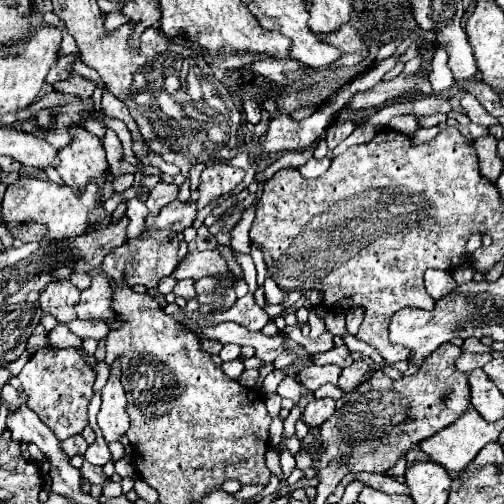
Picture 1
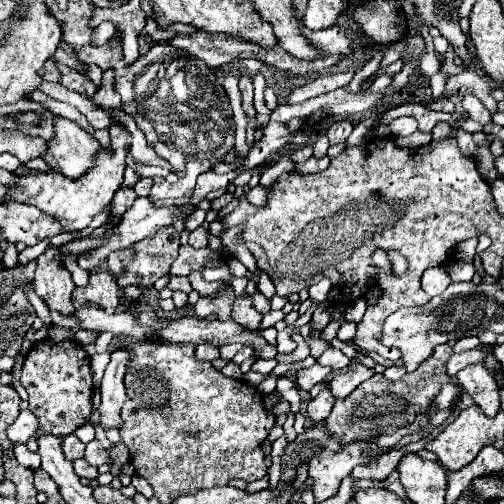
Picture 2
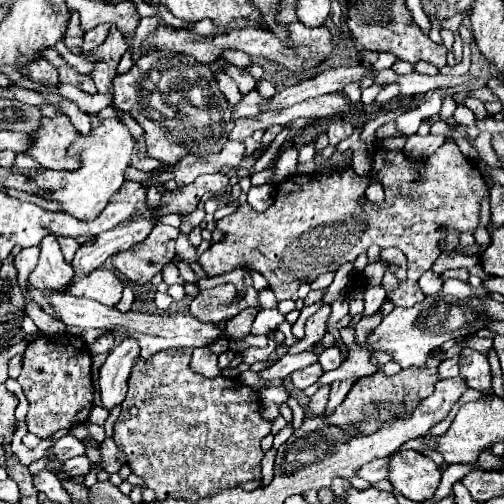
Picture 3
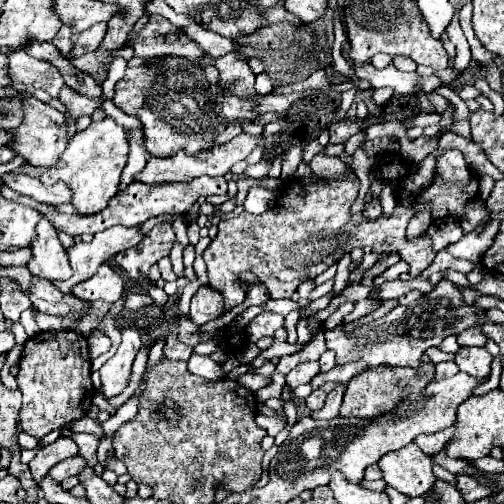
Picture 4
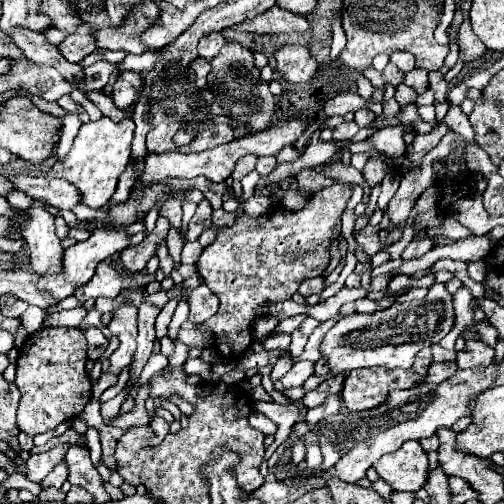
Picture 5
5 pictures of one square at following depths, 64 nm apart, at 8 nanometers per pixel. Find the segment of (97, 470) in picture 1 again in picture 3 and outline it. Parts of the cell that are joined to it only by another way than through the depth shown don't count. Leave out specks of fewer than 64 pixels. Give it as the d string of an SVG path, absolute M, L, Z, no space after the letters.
M78 456L72 460L66 460L62 464L62 474L70 474L70 476L86 476L90 470L90 460L86 456Z

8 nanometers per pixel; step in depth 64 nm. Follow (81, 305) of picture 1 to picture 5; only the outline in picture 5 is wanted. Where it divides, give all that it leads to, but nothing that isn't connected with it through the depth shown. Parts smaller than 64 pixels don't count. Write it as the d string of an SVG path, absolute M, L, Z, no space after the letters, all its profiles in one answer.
M100 262L92 280L88 284L84 284L82 288L78 288L74 292L74 296L80 302L86 302L88 298L100 298L100 296L116 298L120 294L120 290L122 290L120 274L108 262Z

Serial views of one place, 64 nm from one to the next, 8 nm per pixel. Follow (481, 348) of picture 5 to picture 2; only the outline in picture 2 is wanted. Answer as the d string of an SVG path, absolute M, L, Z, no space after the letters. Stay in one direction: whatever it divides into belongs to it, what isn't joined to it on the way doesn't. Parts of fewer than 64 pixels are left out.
M470 364L462 368L456 376L458 384L474 398L474 404L482 408L486 416L494 416L500 408L500 396L498 396L498 386L488 372L486 364Z

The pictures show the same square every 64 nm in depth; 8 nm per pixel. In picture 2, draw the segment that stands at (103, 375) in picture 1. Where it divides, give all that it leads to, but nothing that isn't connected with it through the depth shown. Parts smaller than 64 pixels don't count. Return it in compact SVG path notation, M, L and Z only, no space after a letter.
M104 352L102 354L94 354L90 356L90 367L93 372L93 386L94 388L100 388L102 376L104 375L104 370L110 362L111 353Z

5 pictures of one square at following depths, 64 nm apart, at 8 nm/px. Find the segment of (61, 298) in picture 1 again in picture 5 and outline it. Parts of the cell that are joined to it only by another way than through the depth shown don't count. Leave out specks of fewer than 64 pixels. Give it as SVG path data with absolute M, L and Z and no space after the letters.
M32 198L28 210L28 224L24 224L24 242L28 248L28 262L36 274L60 272L62 246L54 232L54 216L48 212L44 200Z

